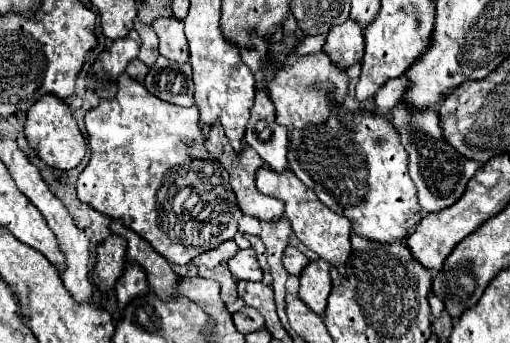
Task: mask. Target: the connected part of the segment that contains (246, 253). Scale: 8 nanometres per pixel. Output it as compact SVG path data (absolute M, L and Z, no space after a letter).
M243 249L243 251L239 251L235 257L231 257L227 261L227 267L233 273L233 277L237 277L237 279L261 281L261 277L263 277L263 271L259 267L255 249Z

